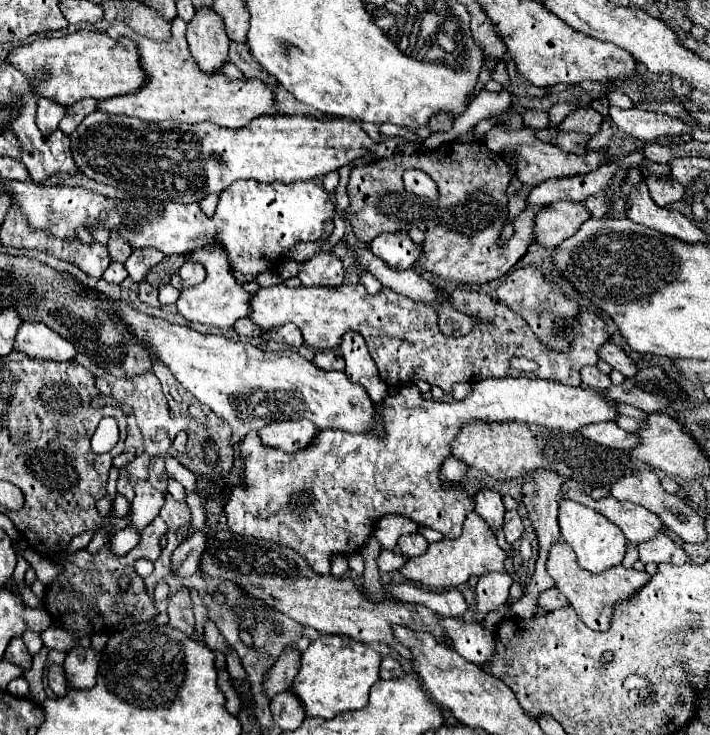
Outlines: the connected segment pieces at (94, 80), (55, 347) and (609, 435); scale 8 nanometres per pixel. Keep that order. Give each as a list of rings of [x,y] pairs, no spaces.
[[[75,31],[71,35],[57,39],[55,37],[37,39],[31,45],[17,47],[15,51],[11,51],[11,55],[5,61],[23,71],[25,77],[31,81],[31,85],[35,69],[47,73],[47,79],[43,83],[35,83],[33,91],[65,107],[87,97],[109,99],[137,91],[147,79],[139,63],[139,51],[135,47],[135,41],[123,37],[121,43],[117,39],[111,39],[107,33],[93,33],[93,31]]]
[[[25,321],[21,325],[15,337],[15,351],[49,361],[71,361],[77,355],[77,349],[67,339],[37,321]]]
[[[611,421],[587,425],[587,427],[581,429],[581,433],[587,439],[591,439],[591,441],[595,441],[599,445],[611,447],[611,449],[623,449],[623,451],[627,451],[627,449],[639,445],[639,435],[627,433],[617,423],[611,423]]]

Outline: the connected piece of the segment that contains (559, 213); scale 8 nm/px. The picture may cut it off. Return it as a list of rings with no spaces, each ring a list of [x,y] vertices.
[[[555,201],[535,217],[535,241],[545,247],[557,247],[587,221],[591,213],[585,203]]]

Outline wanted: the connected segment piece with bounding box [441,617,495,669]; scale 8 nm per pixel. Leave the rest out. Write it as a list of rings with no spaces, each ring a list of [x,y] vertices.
[[[443,617],[441,625],[447,629],[453,649],[457,649],[469,663],[485,669],[495,653],[493,633],[477,623],[461,623],[455,617]]]

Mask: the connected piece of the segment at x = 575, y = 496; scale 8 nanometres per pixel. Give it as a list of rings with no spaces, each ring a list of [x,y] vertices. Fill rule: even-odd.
[[[567,491],[567,493],[563,493],[563,497],[579,501],[583,505],[595,509],[597,513],[605,515],[611,523],[615,523],[625,533],[625,537],[631,543],[643,543],[663,529],[663,523],[655,513],[651,513],[649,509],[645,509],[641,505],[629,503],[629,501],[621,503],[613,497],[603,497],[597,501],[581,491]]]

